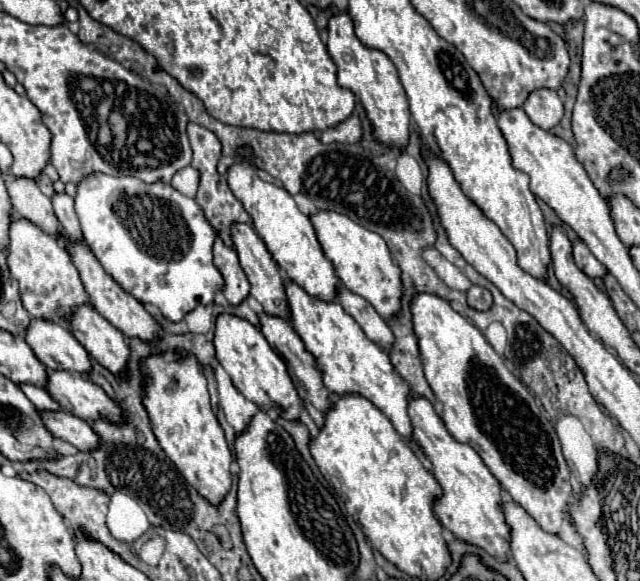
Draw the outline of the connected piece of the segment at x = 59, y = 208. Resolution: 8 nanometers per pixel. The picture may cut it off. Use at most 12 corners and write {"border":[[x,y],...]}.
{"border":[[54,195],[54,213],[72,243],[80,243],[80,223],[74,199]]}

